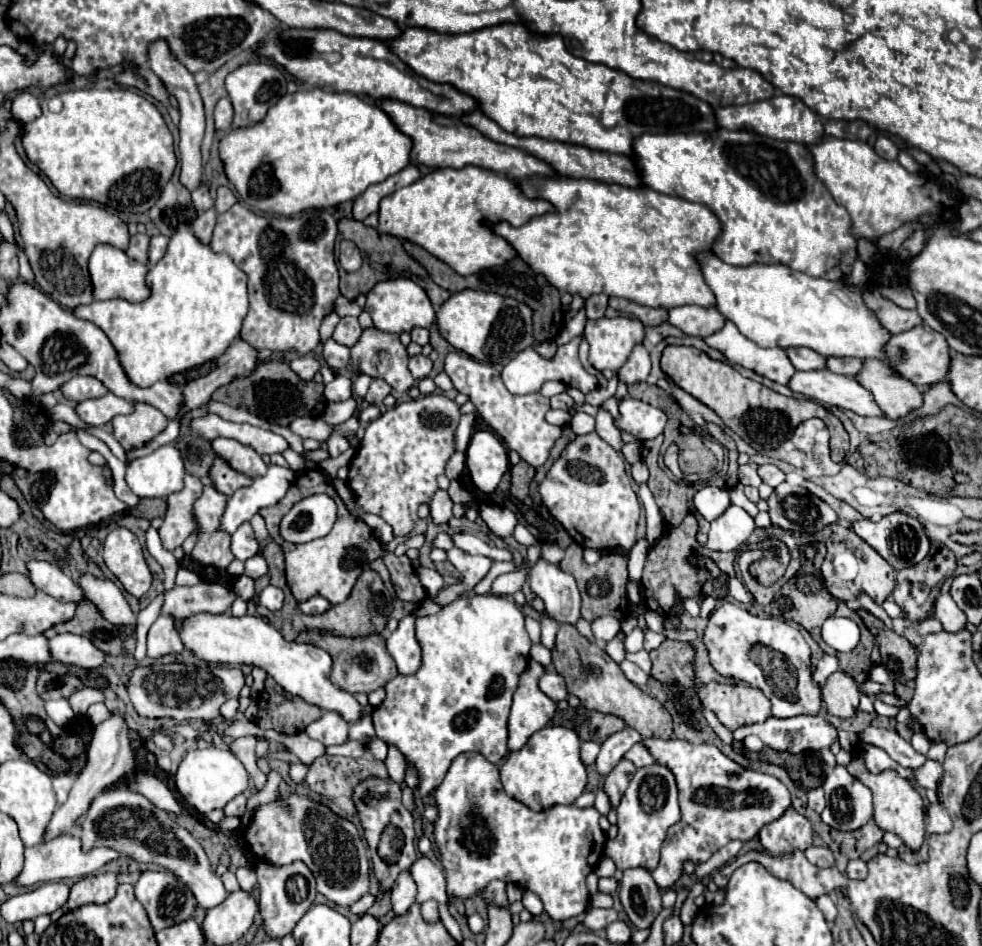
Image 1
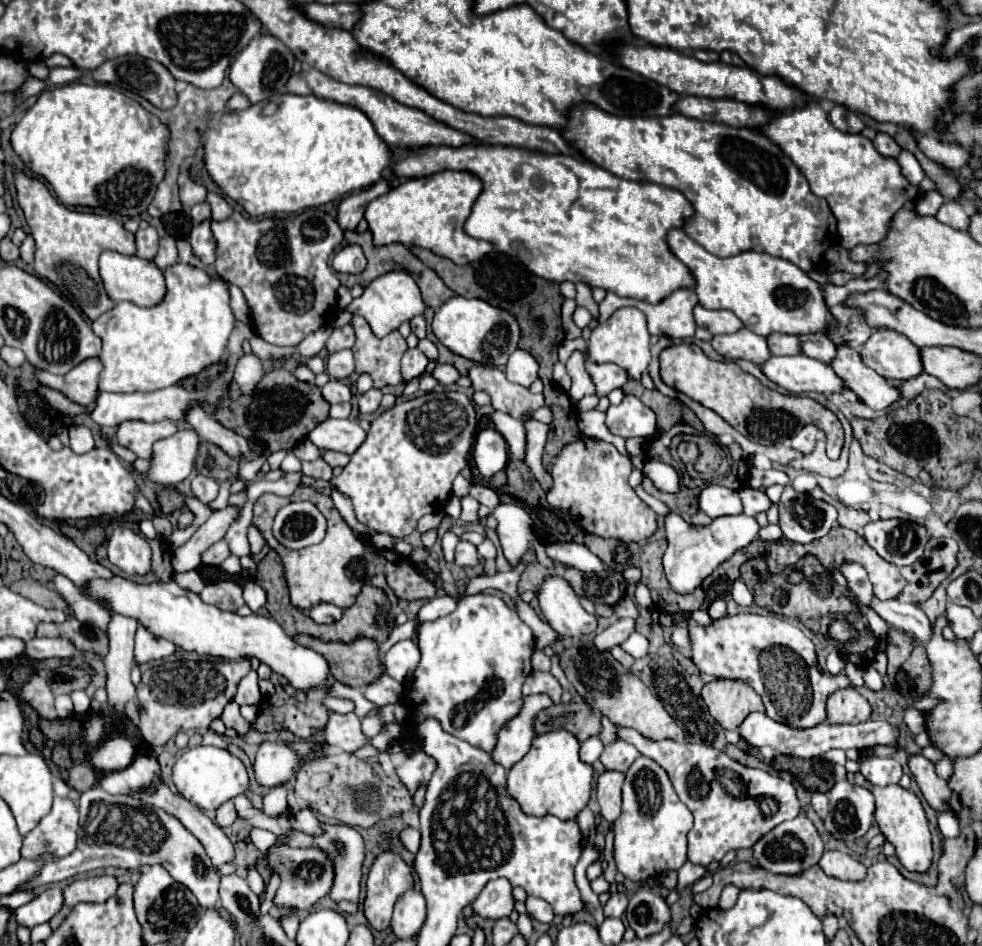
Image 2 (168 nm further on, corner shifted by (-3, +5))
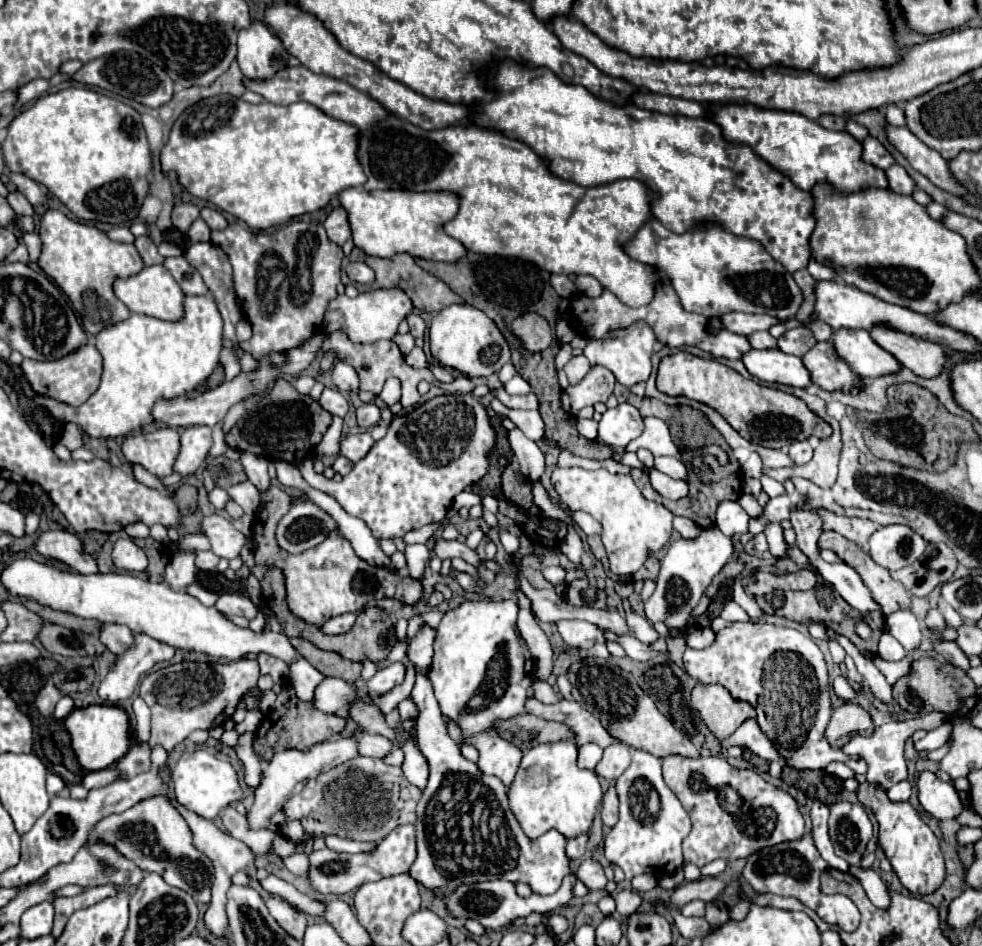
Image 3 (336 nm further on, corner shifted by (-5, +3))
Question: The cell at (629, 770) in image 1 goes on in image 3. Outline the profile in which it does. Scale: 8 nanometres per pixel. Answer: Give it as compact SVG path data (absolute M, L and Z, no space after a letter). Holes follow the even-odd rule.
M610 786L602 798L602 822L606 826L614 826L618 822L618 796L616 796L616 788Z

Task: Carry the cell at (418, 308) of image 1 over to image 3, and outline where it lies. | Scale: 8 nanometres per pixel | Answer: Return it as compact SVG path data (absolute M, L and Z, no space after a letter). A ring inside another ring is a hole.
M380 288L380 290L370 290L362 292L356 298L348 298L346 294L336 296L324 316L324 332L336 332L344 330L352 342L378 342L386 338L394 338L398 332L400 322L412 314L414 304L410 304L410 296L402 292L402 288Z

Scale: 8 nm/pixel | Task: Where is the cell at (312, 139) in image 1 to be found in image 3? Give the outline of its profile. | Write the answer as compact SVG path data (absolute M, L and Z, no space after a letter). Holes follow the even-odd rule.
M218 94L186 108L174 122L170 138L162 148L162 170L176 172L184 188L234 214L254 230L272 228L306 212L324 208L346 188L366 184L362 164L358 164L358 128L354 124L326 116L308 102L276 106L270 102L248 104L230 94Z

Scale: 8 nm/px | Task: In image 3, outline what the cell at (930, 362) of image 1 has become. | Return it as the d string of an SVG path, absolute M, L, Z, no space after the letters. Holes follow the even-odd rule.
M840 328L836 330L832 344L836 352L848 362L848 366L864 378L888 376L900 372L902 368L902 364L898 364L890 352L876 344L868 330Z

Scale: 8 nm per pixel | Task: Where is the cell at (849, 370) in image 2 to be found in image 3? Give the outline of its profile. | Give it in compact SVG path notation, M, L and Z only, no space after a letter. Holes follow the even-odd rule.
M818 342L810 352L802 358L804 366L812 374L812 382L824 390L852 390L858 388L858 380L862 380L856 372L850 372L850 366L834 352L830 342Z

